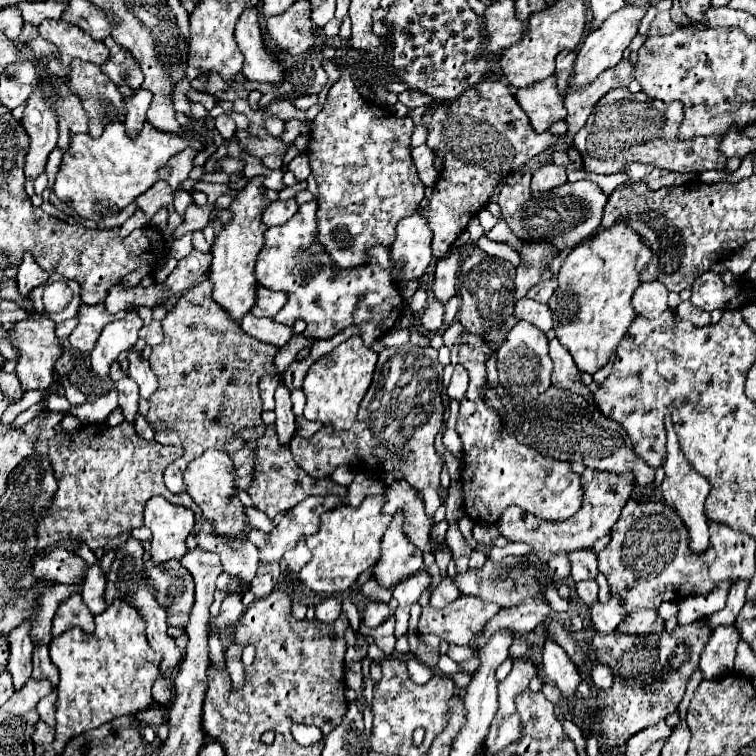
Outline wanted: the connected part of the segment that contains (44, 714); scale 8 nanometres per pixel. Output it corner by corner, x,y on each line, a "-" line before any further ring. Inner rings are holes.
56,690
50,694
50,696
46,696
46,698
42,698
40,702
38,702
38,714
40,714
40,718
54,730
54,726
56,726
56,720
54,720
54,698
56,696

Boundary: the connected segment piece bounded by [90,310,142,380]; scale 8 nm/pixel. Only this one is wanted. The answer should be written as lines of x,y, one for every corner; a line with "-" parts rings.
128,310
126,318
110,322
98,342
96,348
90,354
90,364
92,364
92,372
100,378
106,380
112,362
120,356
120,352
132,348
138,340
138,330
142,328
142,318
138,316
136,310

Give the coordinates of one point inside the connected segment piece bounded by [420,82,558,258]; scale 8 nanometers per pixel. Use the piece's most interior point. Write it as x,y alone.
483,135

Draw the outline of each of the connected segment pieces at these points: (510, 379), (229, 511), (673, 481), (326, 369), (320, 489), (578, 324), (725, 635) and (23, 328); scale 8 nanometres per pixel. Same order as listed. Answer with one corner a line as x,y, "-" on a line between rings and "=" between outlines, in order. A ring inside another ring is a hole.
518,322
510,334
506,344
496,352
498,356
498,372
500,372
500,384
514,396
522,398
536,398
538,394
546,392
550,386
550,374
552,374
552,362
548,356
548,338
542,330
538,330
530,322
=
206,450
202,456
190,462
184,474
184,482
192,500
202,508
206,520
214,524
214,534
222,538
248,538
250,522
244,514
244,506
236,496
234,466
230,464
230,454
222,450
=
670,416
664,418
664,424
666,424
666,432
668,432
668,444
666,444
666,460
664,460
664,472
666,472
666,478
662,482
662,496
666,500
668,506
672,506
678,516
682,518
686,530
688,530
688,546
694,554
702,554
704,550
708,550
710,546
710,532
708,532
708,518
704,514
704,500
710,492
710,484
706,478
702,478
698,472
694,472
694,468
690,466
690,462
686,460
686,456
682,454
680,450
680,444
678,444
678,436
676,436
676,430
672,426
672,420
=
352,336
340,346
336,346
330,354
316,360
302,384
302,390
306,394
306,408
304,418
308,420
320,420
330,422
334,430
350,430
356,422
358,406
372,382
372,374
376,368
376,352
364,346
360,336
=
268,426
264,436
258,442
258,452
256,452
256,478
252,486
248,488
248,494
252,502
256,504
258,510
262,510
266,516
276,516
278,512
290,510
298,502
302,502
308,496
326,496
326,494
346,494
344,486
334,484
332,480
314,480
308,478
308,474
298,468
294,462
288,444
282,446
276,436
276,426
=
614,222
614,226
600,230
572,248
562,262
558,288
552,294
548,308
554,316
554,332
558,340
568,348
580,370
588,374
598,372
608,364
618,342
622,342
622,336
636,318
632,294
642,282
638,274
642,274
650,258
652,250
646,242
642,242
626,222
=
718,626
718,630
712,632
700,656
700,670
706,678
724,678
734,672
738,640
740,634
734,626
=
42,316
14,324
12,332
16,336
16,350
20,352
16,374
20,378
22,392
28,392
28,390
42,390
44,392
56,382
56,368
54,366
56,366
58,358
62,356
62,344
56,338
54,328
56,328
56,324
48,318
42,318

